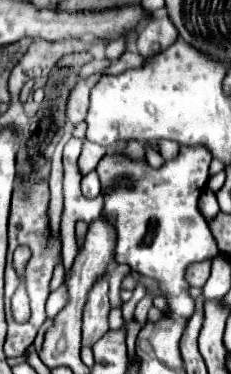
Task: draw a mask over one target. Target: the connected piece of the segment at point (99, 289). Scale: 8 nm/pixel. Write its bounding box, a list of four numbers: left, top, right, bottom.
[82,274,108,346]

